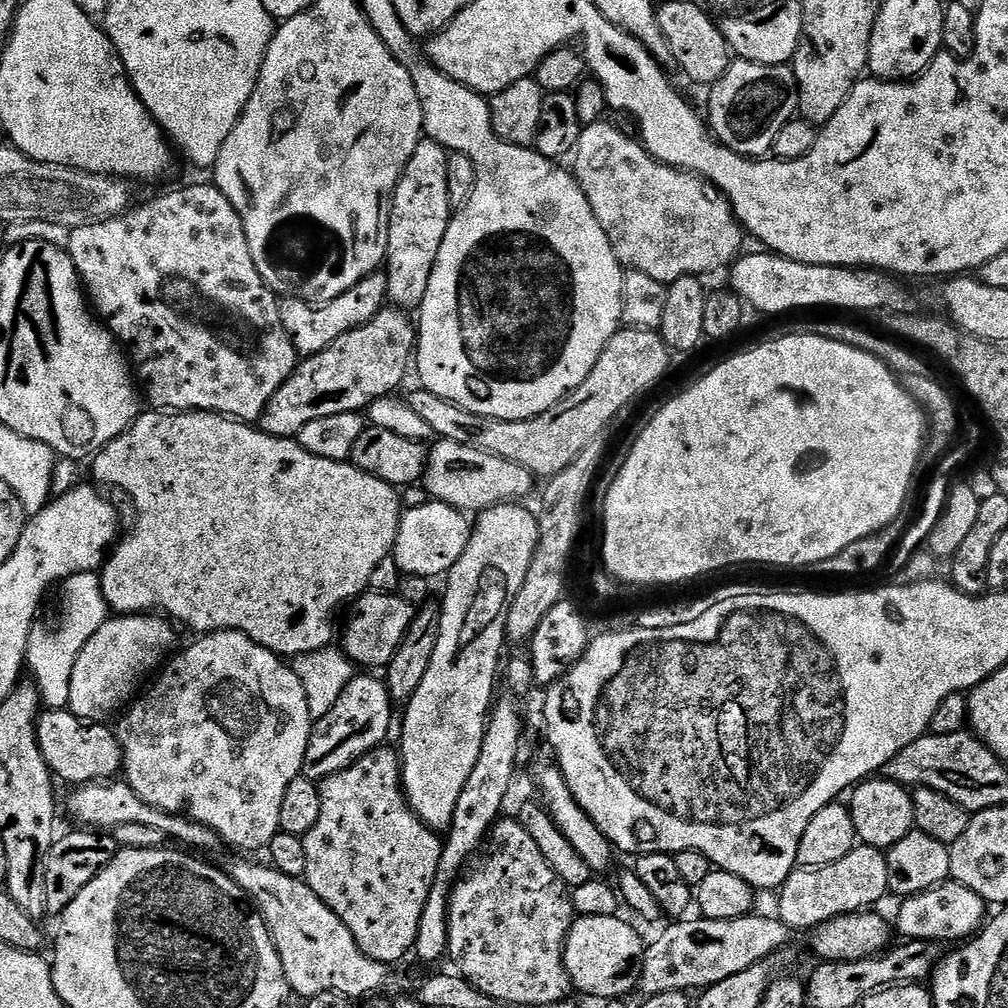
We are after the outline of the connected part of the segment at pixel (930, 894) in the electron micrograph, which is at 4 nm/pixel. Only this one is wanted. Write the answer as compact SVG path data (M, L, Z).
M951 878L925 892L903 897L899 903L900 909L896 912L894 928L899 935L900 932L904 935L905 941L945 942L944 940L960 940L956 942L964 942L975 937L986 923L986 915L984 916L986 901L978 894L974 894L974 890L962 886Z

